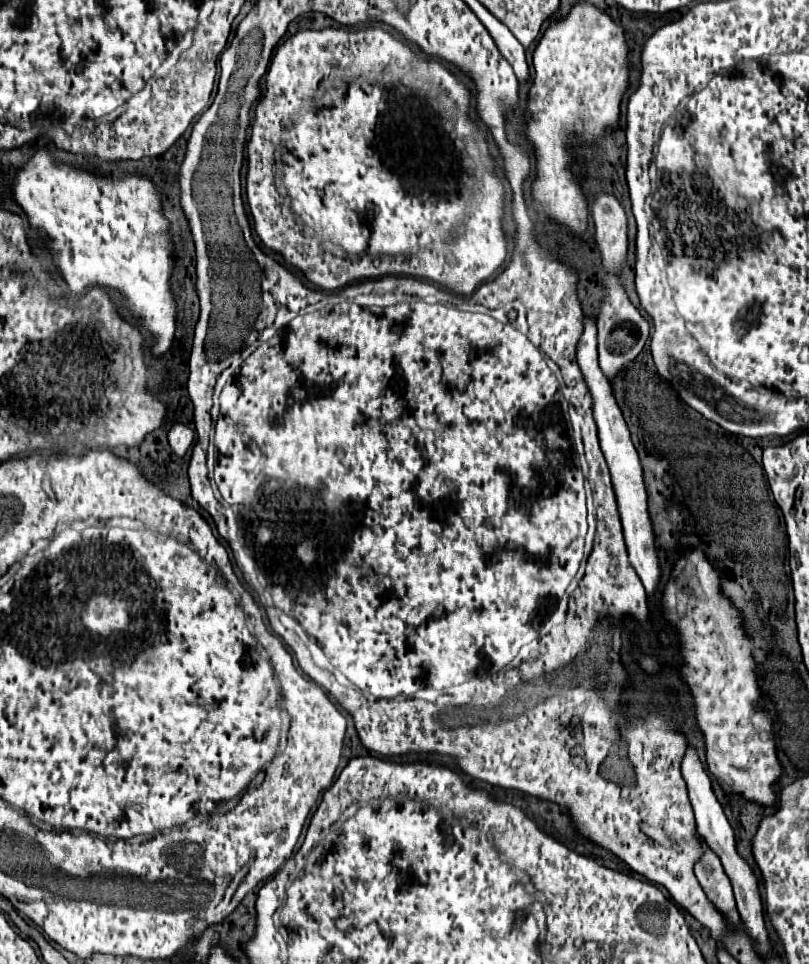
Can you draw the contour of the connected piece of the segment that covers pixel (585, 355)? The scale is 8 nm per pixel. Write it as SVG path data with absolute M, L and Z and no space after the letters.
M585 318L585 330L583 330L583 336L581 336L581 342L577 348L577 360L579 360L579 366L585 374L589 390L593 394L593 414L595 414L595 422L599 428L601 450L603 450L605 460L609 464L613 488L615 488L617 502L619 502L619 512L621 512L623 534L625 534L625 542L627 542L627 550L629 550L629 560L631 560L633 568L637 570L647 594L653 596L655 586L657 586L659 576L661 576L661 570L659 570L657 550L655 550L655 542L653 542L653 528L651 528L651 520L647 514L647 492L645 492L645 484L643 484L643 470L639 464L639 456L633 448L633 442L629 438L627 424L625 424L621 410L619 410L619 406L611 394L609 380L605 378L605 374L599 368L599 362L597 362L597 328L595 328L595 322L589 318Z

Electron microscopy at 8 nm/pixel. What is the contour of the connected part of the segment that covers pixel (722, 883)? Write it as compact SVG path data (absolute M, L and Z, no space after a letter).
M705 844L705 854L695 864L695 876L701 882L709 900L729 918L731 924L739 922L739 914L735 908L735 898L731 890L731 882L721 866L719 856Z

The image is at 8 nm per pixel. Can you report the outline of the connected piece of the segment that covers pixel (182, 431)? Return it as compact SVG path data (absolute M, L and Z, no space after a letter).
M173 424L169 430L169 444L177 456L183 456L193 442L193 430L185 424Z

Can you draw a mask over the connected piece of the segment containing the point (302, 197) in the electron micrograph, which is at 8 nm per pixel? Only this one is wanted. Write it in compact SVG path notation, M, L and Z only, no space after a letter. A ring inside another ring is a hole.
M367 26L367 28L359 28L359 30L351 30L351 28L325 28L325 30L303 30L303 32L297 32L293 38L285 40L283 46L277 48L273 60L271 60L271 66L269 66L269 72L265 76L265 90L263 90L263 96L261 100L257 102L255 106L255 120L253 120L253 126L251 126L251 138L249 138L249 172L247 172L247 198L253 200L249 202L251 206L251 214L253 214L253 220L255 220L255 230L259 234L259 238L263 240L263 244L275 252L279 252L287 264L295 266L297 270L301 270L313 284L317 284L319 288L323 290L337 290L337 288L343 288L347 284L351 284L353 280L361 280L361 278L381 278L381 276L389 276L389 274L403 274L403 276L415 276L415 278L431 278L433 282L437 284L443 284L445 288L457 292L457 294L471 294L481 282L485 282L505 260L507 256L507 242L505 242L505 236L503 236L503 217L504 217L504 186L499 177L495 175L495 160L490 155L489 147L487 144L486 136L488 131L477 126L477 124L471 121L468 115L470 103L470 93L464 83L445 67L441 66L441 61L438 59L415 56L399 38L395 38L393 34L389 34L387 30L379 28L379 26ZM345 74L347 76L357 76L357 78L349 78L345 80L343 84L339 82L339 78L343 78ZM305 236L317 236L319 242L305 242Z

